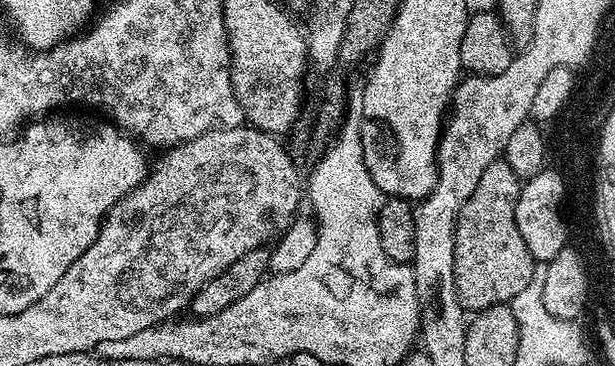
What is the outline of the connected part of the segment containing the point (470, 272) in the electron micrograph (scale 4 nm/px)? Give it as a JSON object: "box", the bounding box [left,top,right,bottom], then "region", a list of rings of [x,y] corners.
{"box":[454,159,536,311],"region":[[[499,159],[480,175],[476,191],[472,191],[460,211],[456,223],[454,286],[458,304],[467,311],[513,303],[516,295],[536,276],[534,256],[524,245],[520,227],[516,227],[519,188],[520,178],[504,159]]]}

